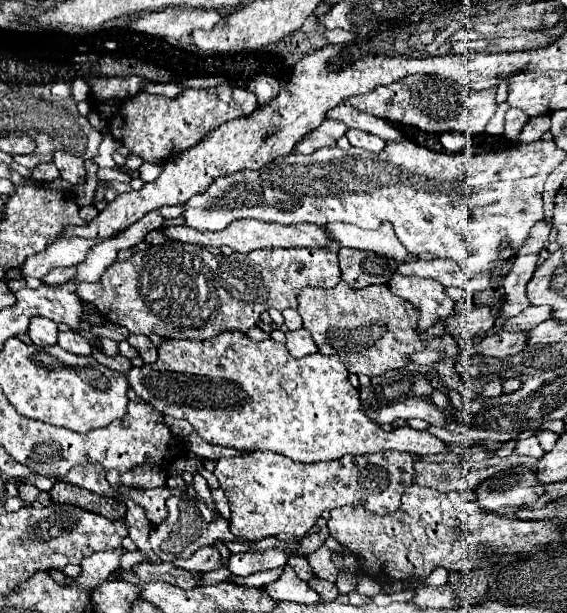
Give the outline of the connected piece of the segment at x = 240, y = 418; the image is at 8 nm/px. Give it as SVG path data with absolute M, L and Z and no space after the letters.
M230 332L230 334L220 334L216 338L210 338L210 340L164 340L164 344L158 349L158 360L152 362L152 364L144 364L144 366L132 366L124 376L128 378L128 384L130 388L144 400L148 402L154 410L166 414L166 416L172 416L172 418L184 418L192 424L192 428L198 432L200 438L204 438L206 442L210 444L216 444L216 446L228 446L228 448L236 448L236 450L270 450L274 454L282 454L282 456L288 456L296 462L318 462L318 460L334 460L334 458L340 458L342 454L372 454L372 452L382 452L382 450L404 450L404 452L410 452L410 454L448 454L450 452L450 446L446 442L442 442L440 438L432 436L430 432L418 432L418 430L412 430L410 426L404 426L404 428L398 428L398 430L392 430L392 432L384 432L378 424L374 424L372 420L366 418L366 414L362 412L360 408L360 394L358 390L348 382L348 370L344 366L344 362L338 358L338 356L324 356L320 352L316 354L310 354L310 356L304 356L302 360L298 358L292 358L286 350L284 344L280 342L274 342L272 338L268 340L262 340L262 342L254 342L250 340L246 334L242 332Z

